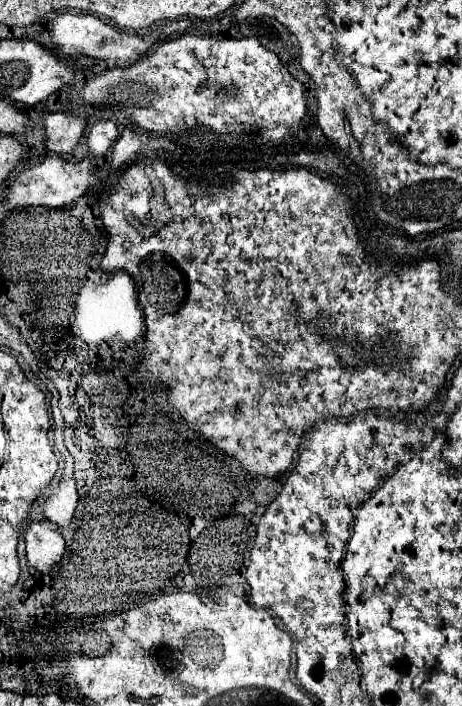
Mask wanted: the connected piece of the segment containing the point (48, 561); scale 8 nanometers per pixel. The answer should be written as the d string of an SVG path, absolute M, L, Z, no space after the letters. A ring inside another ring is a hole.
M33 520L25 532L27 560L39 572L49 572L65 552L65 540L49 522Z

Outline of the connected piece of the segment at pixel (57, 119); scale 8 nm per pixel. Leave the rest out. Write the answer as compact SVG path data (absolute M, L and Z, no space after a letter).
M49 114L45 124L45 146L57 154L67 154L75 148L85 130L85 120L67 114Z

